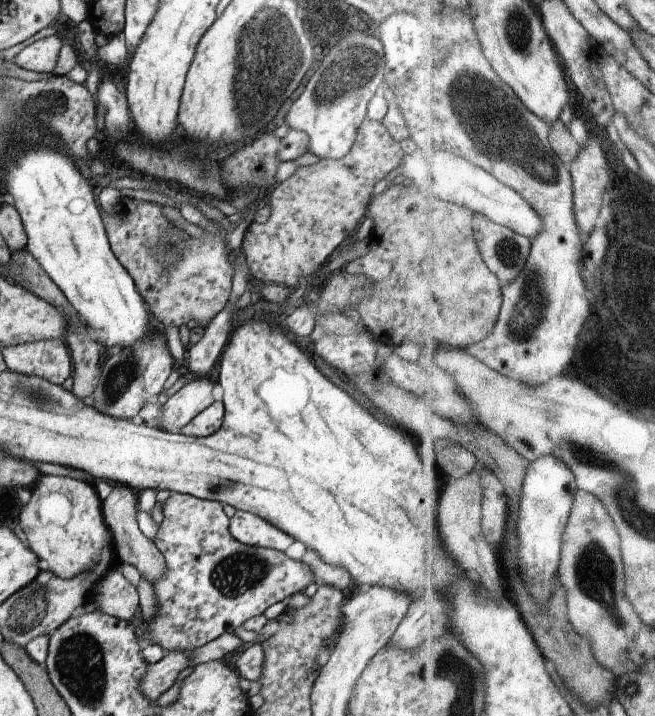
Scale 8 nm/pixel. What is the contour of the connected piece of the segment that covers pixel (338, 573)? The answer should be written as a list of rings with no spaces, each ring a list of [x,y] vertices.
[[[307,549],[306,554],[302,556],[302,562],[310,566],[310,570],[314,574],[313,582],[318,585],[334,586],[334,588],[340,588],[340,592],[343,592],[352,582],[352,578],[346,572],[346,568],[338,568],[338,566],[326,564],[314,550]]]

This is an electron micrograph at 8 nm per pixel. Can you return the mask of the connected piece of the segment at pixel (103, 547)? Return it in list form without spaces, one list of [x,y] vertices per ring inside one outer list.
[[[41,475],[30,492],[30,502],[21,510],[20,526],[26,533],[30,550],[38,560],[48,562],[48,570],[54,576],[74,578],[92,570],[104,558],[104,552],[114,551],[113,538],[108,535],[102,513],[102,501],[90,481]]]

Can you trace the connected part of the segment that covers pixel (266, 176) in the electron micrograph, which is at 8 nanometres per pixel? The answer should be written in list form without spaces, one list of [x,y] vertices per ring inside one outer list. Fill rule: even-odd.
[[[273,132],[256,136],[237,152],[234,152],[221,165],[222,182],[230,189],[243,188],[242,194],[253,186],[269,187],[276,185],[274,176],[282,160],[278,158],[281,138]]]

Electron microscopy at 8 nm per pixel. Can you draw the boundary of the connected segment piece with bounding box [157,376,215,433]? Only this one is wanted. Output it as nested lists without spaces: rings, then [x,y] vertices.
[[[207,376],[197,377],[196,380],[186,383],[162,406],[164,408],[162,420],[157,422],[157,426],[171,433],[184,428],[196,414],[200,414],[202,410],[206,410],[212,402],[215,402],[212,396],[214,385]]]

